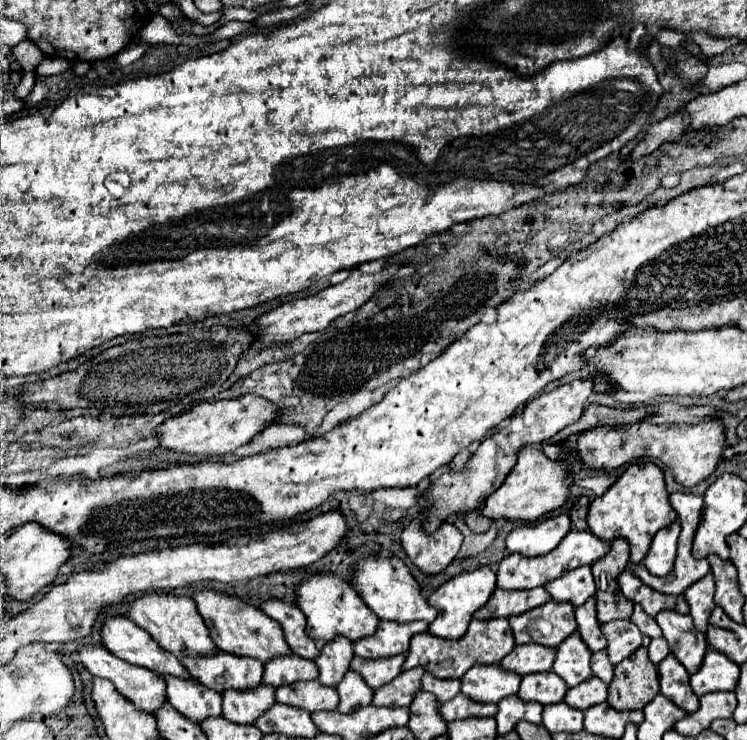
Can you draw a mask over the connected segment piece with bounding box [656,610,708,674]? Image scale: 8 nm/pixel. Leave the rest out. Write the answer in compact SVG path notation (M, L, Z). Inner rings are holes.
M660 612L656 616L656 622L662 628L664 638L668 640L670 652L690 674L694 674L708 650L706 636L694 628L690 616L684 616L680 612Z

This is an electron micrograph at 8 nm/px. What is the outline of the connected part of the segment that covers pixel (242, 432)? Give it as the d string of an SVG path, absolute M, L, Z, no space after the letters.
M246 394L234 400L202 402L184 414L172 416L158 428L160 446L170 448L174 452L184 452L184 454L202 454L202 456L228 454L252 442L256 434L276 424L280 416L282 412L280 408L276 408L276 404L270 404L270 400L262 400L260 396L254 396L254 394Z

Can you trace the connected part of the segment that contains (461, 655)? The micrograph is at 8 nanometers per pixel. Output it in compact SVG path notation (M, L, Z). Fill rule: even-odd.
M506 618L486 622L472 620L468 632L458 640L442 640L428 632L414 636L410 640L410 652L406 656L406 662L402 664L402 670L422 666L424 670L430 670L436 678L462 678L476 664L498 664L506 654L514 650L514 646L514 634Z

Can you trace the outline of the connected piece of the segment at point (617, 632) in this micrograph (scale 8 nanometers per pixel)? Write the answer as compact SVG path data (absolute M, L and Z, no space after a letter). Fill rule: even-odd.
M612 620L606 624L600 624L600 628L608 640L606 652L612 664L622 662L642 644L642 634L632 624L632 620Z

